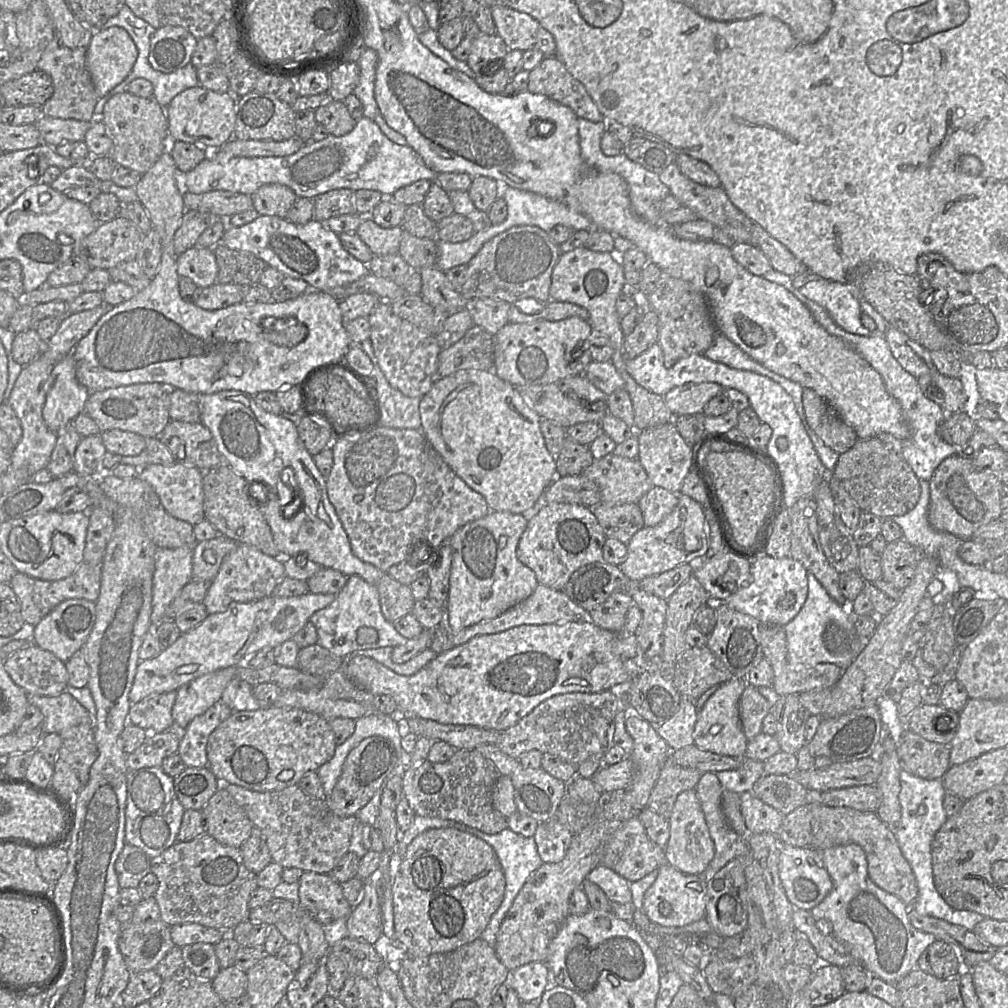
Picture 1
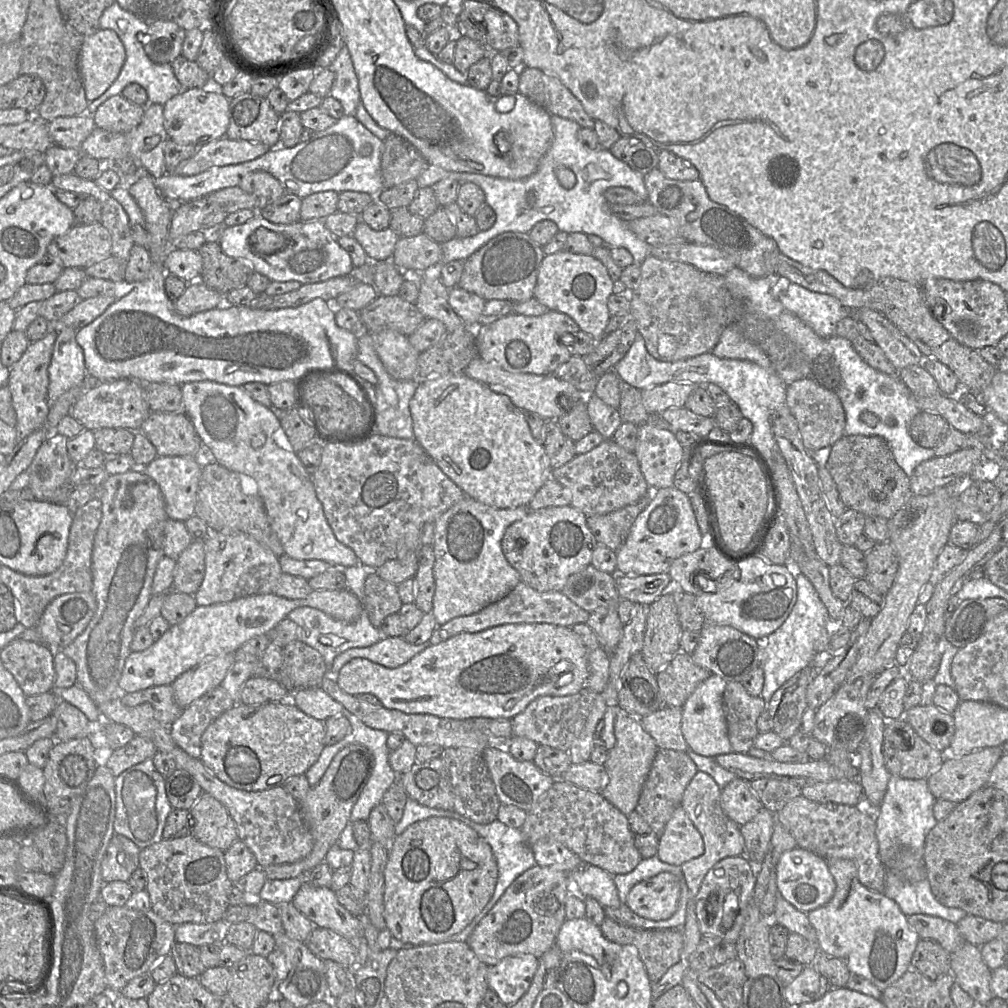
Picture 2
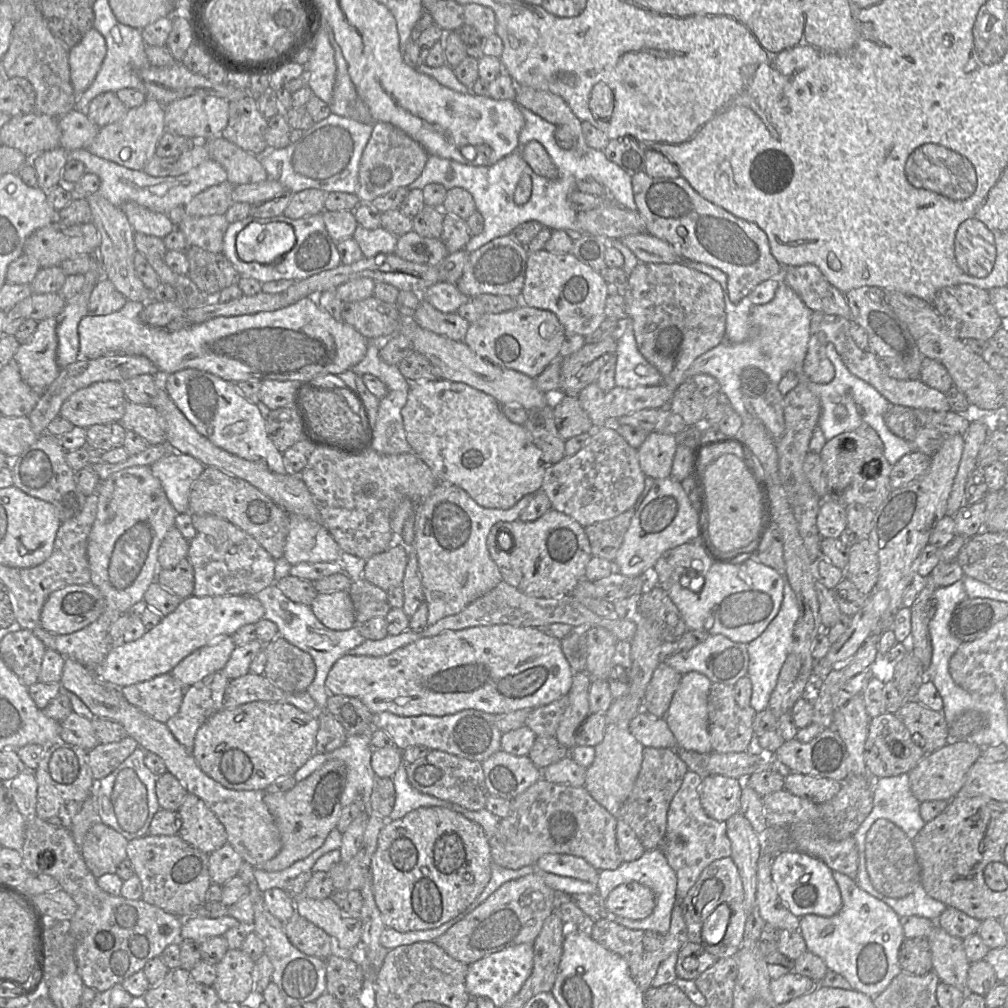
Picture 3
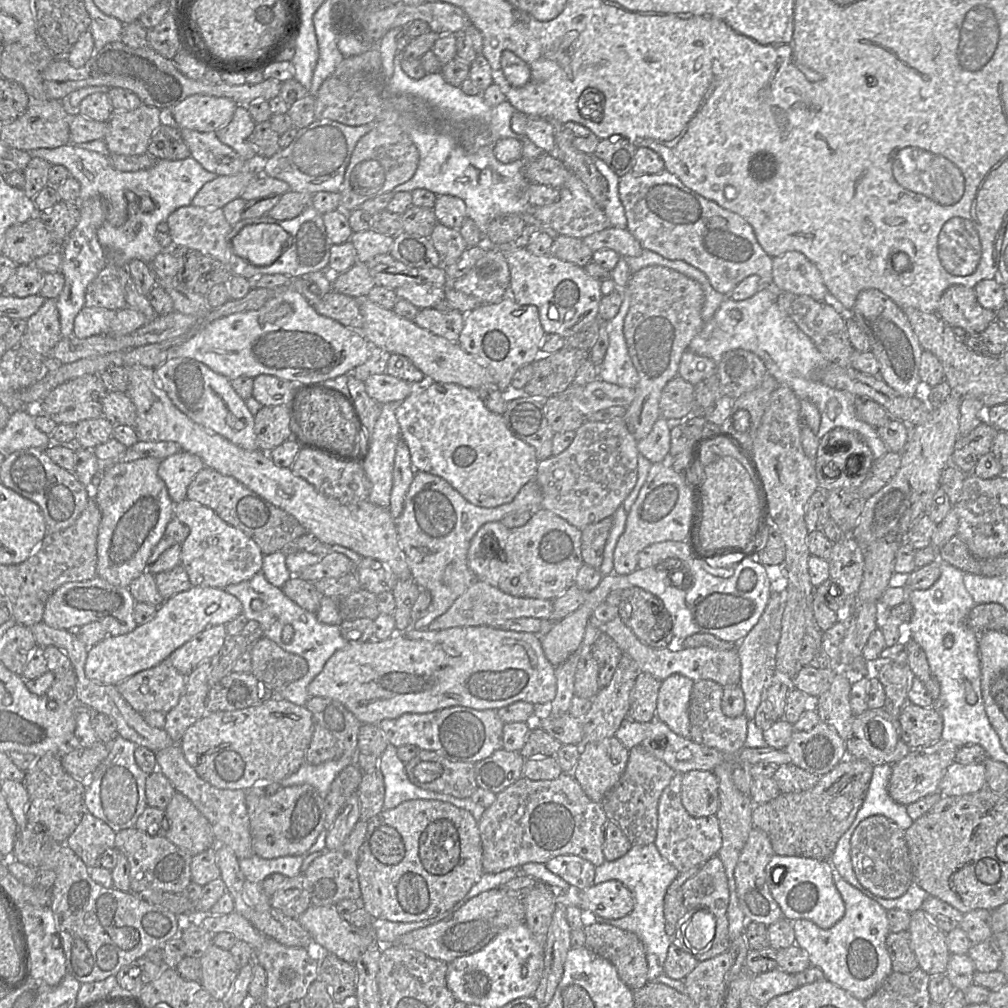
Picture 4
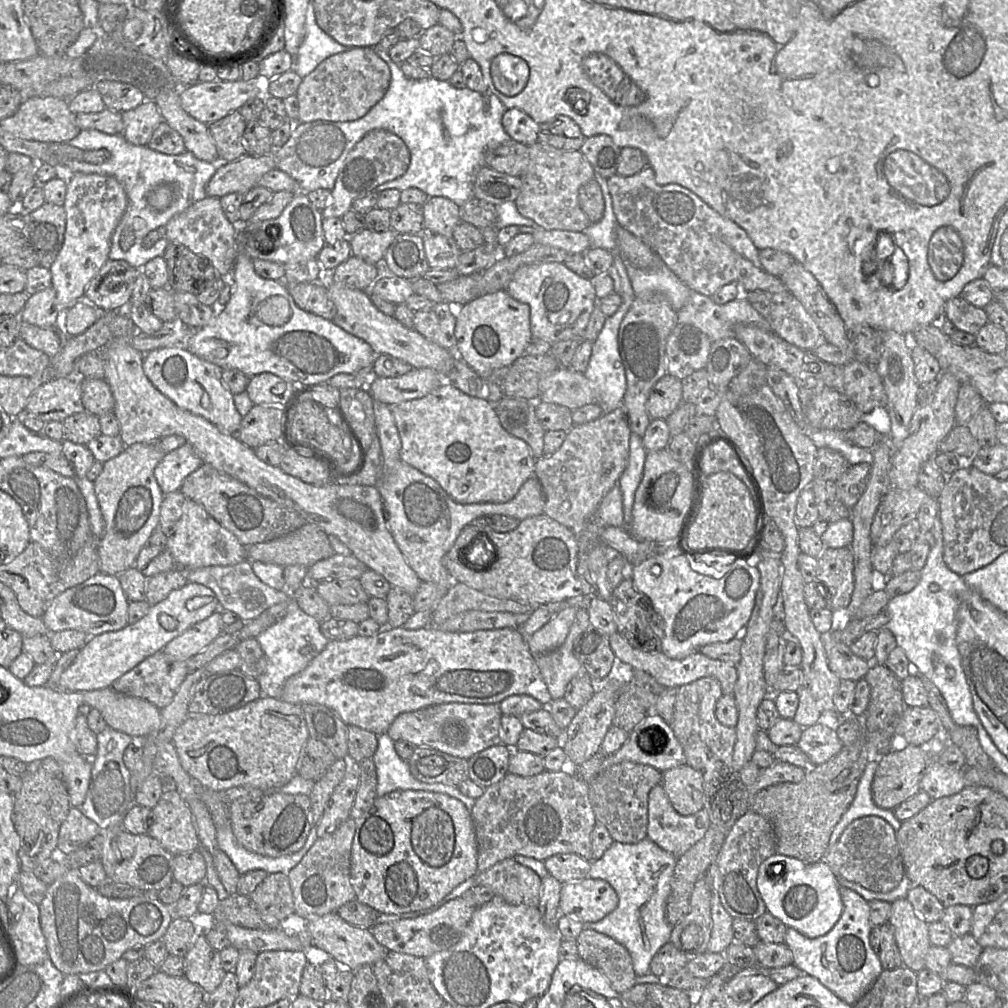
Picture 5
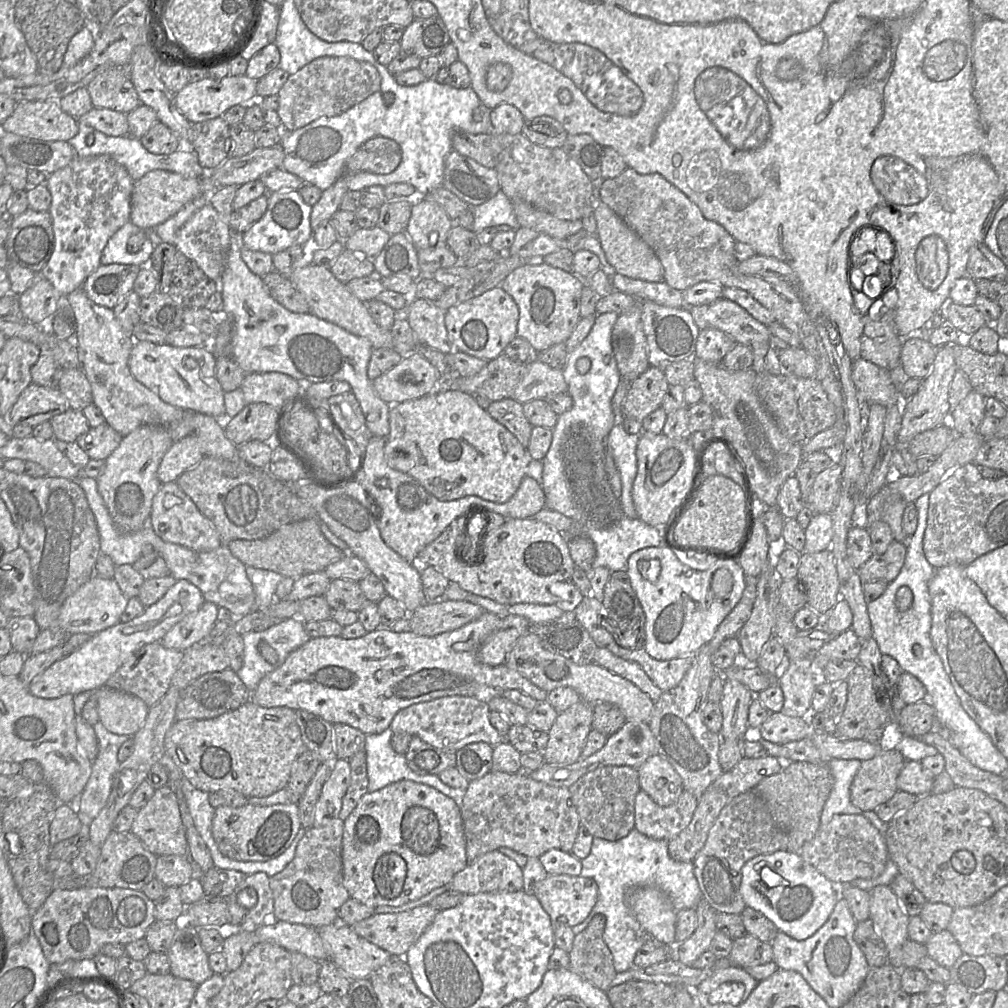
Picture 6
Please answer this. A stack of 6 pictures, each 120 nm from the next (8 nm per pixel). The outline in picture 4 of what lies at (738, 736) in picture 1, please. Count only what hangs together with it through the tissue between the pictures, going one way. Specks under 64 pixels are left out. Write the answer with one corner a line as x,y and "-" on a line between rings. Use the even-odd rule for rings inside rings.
673,674
661,682
657,698
656,718
685,739
690,739
688,709
693,684
690,678

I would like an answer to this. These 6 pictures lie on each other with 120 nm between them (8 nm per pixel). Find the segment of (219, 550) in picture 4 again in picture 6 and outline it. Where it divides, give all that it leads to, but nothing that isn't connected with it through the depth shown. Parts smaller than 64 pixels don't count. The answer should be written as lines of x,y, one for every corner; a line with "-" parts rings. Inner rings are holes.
175,481
161,483
153,498
149,525
164,541
195,551
211,551
223,545
214,524
199,511
195,503

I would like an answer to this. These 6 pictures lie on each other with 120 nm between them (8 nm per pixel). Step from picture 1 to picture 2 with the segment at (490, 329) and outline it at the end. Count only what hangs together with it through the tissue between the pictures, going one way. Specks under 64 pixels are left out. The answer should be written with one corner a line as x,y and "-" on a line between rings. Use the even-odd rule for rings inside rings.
459,286
448,289
448,302
467,327
476,328
486,300

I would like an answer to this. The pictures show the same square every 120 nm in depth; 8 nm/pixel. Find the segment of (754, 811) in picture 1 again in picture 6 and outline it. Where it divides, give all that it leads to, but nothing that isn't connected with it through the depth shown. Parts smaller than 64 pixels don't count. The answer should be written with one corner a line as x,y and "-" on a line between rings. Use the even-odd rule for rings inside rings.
659,755
650,756
637,770
641,791
646,792
660,806
671,806
684,791
683,782
679,774
665,758

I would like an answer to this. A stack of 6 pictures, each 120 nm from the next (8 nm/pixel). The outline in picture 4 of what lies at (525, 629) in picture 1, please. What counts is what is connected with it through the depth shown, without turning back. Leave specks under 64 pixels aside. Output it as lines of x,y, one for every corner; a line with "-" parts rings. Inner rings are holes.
460,626
441,630
409,628
396,632
384,640
368,640
366,642
349,642
345,647
337,650
325,663
322,671
308,686
310,697
326,697
334,699
345,706
362,724
377,725
384,719
394,719
404,713
428,713
453,706
465,706
477,710
498,710
517,701
525,701
538,708
537,716
549,706
555,698
557,687
555,666
546,658
541,645
541,636
529,632
504,630
493,626

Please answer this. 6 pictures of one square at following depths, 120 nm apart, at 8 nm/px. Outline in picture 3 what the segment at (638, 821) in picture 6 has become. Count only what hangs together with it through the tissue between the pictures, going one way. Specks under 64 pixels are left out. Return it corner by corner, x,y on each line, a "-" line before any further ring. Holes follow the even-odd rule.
689,770
684,775
682,784
669,806
664,844
658,847
676,873
676,896
680,904
709,864
731,856
726,822
709,817
701,805
698,792
701,781
702,777
693,771

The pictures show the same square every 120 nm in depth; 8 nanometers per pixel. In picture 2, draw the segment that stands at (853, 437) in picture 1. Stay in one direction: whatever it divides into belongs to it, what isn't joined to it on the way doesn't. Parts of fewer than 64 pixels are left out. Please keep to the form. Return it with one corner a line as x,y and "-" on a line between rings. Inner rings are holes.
812,377
796,380
787,386
786,405
797,422
803,446
807,451
832,447
845,435
845,412
838,396

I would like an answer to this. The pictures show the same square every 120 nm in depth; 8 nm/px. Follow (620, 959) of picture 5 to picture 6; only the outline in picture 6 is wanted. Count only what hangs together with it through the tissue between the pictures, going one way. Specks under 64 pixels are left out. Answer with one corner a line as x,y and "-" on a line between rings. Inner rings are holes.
596,915
592,918
589,925
575,935
572,949
569,952
569,969
574,973
590,982
595,987
607,991
617,975
611,951
603,939
605,918
603,915

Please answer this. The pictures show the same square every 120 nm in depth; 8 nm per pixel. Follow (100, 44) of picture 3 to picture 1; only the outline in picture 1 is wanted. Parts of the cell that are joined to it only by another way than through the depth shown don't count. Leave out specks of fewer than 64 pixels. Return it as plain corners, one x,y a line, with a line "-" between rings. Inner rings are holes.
122,27
94,29
86,53
86,66
99,98
121,83
132,70
137,47

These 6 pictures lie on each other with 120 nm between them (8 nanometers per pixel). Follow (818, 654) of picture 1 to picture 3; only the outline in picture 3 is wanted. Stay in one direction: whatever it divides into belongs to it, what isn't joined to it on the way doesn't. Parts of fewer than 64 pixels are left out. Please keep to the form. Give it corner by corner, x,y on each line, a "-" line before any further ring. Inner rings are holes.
782,574
782,577
784,581
783,601
778,614
760,636
747,644
749,655
747,676
752,683
750,706
757,713
768,708
780,670
792,648
793,631
800,616
800,608
796,595
790,587
786,574

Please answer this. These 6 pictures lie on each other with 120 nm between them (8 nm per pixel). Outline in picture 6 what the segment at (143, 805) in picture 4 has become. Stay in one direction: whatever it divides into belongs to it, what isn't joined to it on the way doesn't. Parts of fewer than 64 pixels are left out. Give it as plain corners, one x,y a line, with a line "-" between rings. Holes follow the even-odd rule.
100,721
93,725
93,729
98,739
98,755
92,763
92,774
84,790
77,801
70,804
76,812
80,811
85,813
92,819
98,816
100,811
105,807
109,798
112,789
113,776
120,765
118,760
118,751
125,741
130,739
130,737
133,737
114,734
108,731

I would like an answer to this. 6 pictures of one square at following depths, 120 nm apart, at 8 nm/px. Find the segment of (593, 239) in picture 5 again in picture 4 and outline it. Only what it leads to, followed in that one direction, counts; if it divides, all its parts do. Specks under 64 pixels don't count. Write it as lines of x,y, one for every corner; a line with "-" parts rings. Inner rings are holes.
593,157
593,163
608,182
608,197
603,209
610,227
627,228
627,218
618,192
620,177
598,157

